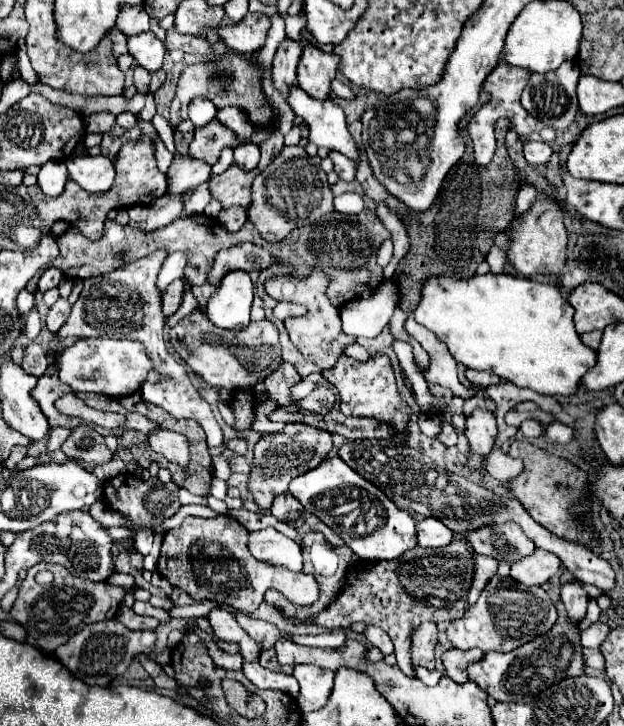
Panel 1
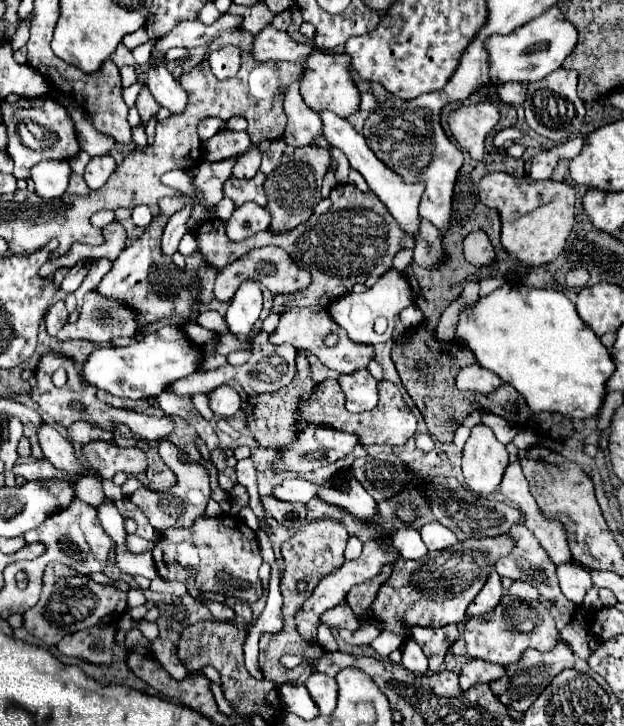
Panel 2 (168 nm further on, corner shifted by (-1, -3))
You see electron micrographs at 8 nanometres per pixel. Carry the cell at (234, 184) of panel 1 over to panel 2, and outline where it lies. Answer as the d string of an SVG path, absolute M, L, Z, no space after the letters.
M258 172L254 178L244 180L244 178L228 178L224 182L224 196L230 198L236 208L246 204L246 202L256 202L258 206L266 206L266 196L264 196L264 174Z

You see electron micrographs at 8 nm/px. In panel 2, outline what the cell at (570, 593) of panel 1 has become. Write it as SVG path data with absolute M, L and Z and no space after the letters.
M562 564L558 566L558 580L560 580L560 590L562 594L574 602L576 606L584 602L586 592L592 588L592 580L586 568L578 564Z

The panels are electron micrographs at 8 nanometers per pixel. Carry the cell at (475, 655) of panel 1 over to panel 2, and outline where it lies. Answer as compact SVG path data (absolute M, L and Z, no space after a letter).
M470 660L460 670L460 688L468 690L470 686L480 684L480 682L488 684L492 680L498 680L502 674L504 674L504 666L500 666L500 664Z

